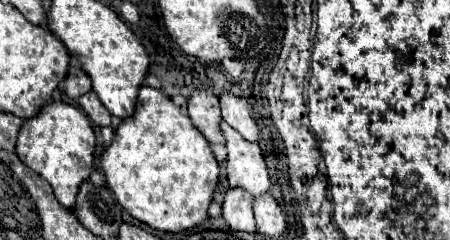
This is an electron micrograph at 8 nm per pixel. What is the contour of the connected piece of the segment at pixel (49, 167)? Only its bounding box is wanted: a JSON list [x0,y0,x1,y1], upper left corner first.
[16,100,96,210]

